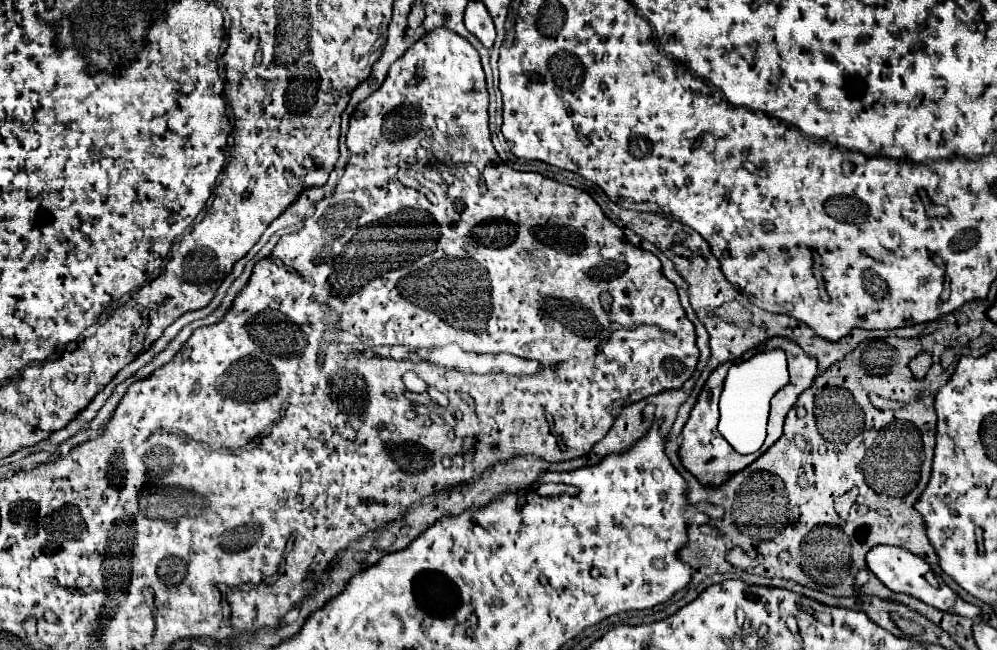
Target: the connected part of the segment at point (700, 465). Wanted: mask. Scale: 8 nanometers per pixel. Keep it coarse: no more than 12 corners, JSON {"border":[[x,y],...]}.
{"border":[[728,365],[706,381],[682,429],[680,461],[706,487],[720,487],[756,457],[718,433]]}

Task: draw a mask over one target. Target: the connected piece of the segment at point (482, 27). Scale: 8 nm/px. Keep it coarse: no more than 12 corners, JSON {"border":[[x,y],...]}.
{"border":[[470,1],[466,29],[490,49],[496,39],[492,17],[482,1]]}

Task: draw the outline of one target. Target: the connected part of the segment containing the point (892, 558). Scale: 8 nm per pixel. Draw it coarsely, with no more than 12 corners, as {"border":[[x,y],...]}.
{"border":[[878,545],[868,569],[892,591],[948,613],[980,609],[948,585],[932,585],[930,565],[900,547]]}

